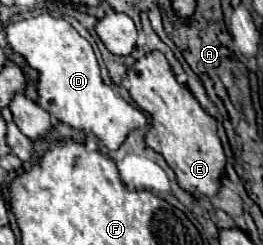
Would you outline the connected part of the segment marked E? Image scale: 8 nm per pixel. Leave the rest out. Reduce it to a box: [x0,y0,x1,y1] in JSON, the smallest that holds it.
[125,52,227,198]

